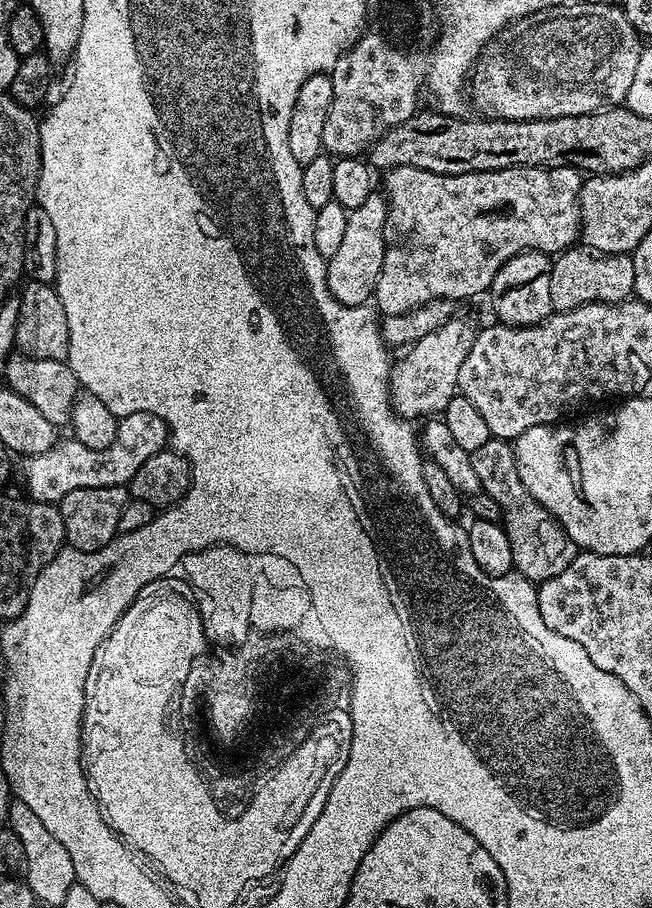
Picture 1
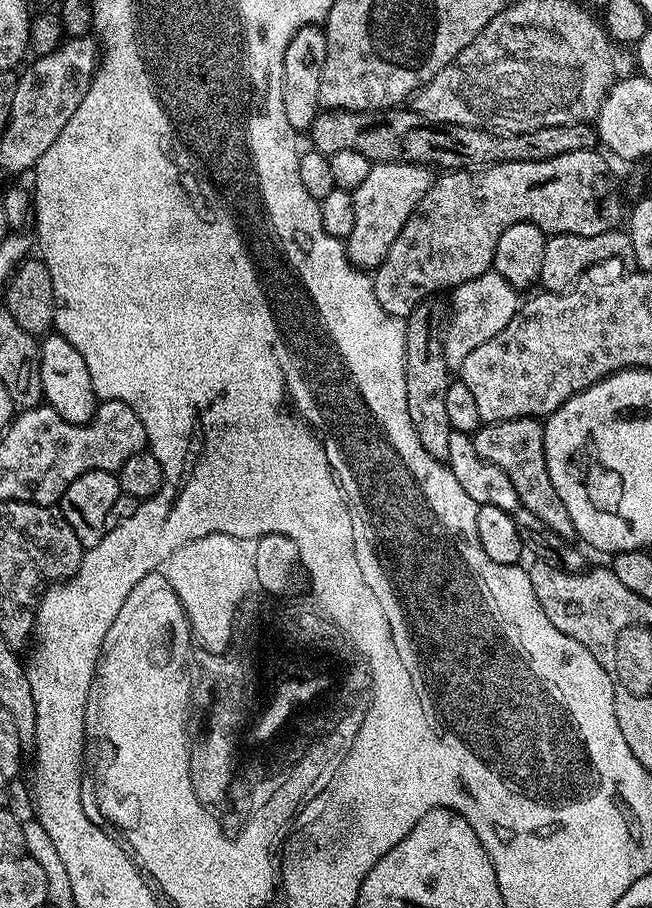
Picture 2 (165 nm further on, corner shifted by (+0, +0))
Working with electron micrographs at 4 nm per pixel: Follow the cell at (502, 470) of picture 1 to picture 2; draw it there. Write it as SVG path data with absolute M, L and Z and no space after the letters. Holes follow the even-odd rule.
M523 416L509 420L494 420L481 423L477 432L471 433L474 450L486 458L486 462L494 462L498 470L506 470L506 478L514 482L514 490L518 490L520 507L530 510L546 522L546 526L554 534L570 541L577 539L574 522L570 522L570 513L558 498L558 490L554 490L554 482L550 482L550 470L546 470L546 454L544 453L544 425L537 417Z

